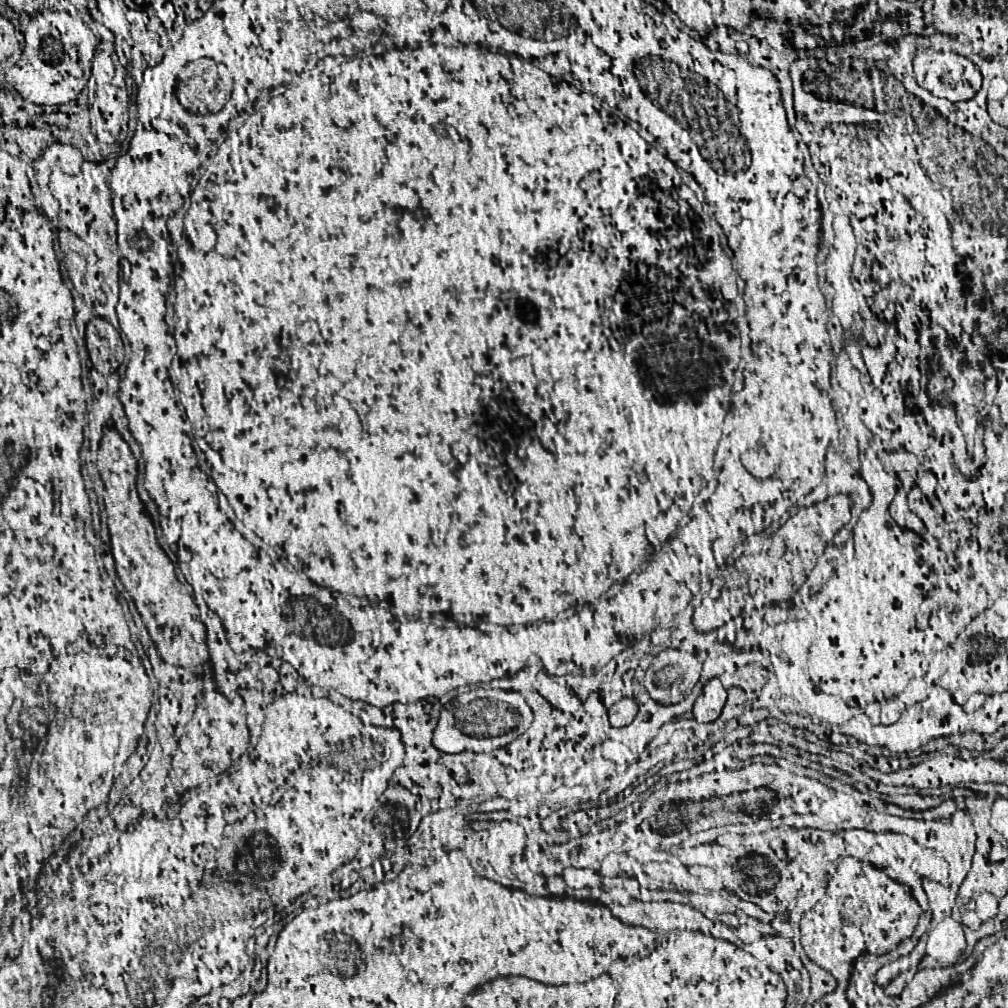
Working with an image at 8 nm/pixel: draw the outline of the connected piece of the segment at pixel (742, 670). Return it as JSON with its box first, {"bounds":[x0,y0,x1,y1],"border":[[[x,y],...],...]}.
{"bounds":[734,664,768,692],"border":[[[746,664],[746,666],[740,666],[736,672],[734,672],[734,686],[736,688],[742,688],[746,692],[752,692],[752,690],[760,690],[768,680],[768,672],[758,666],[758,664]]]}

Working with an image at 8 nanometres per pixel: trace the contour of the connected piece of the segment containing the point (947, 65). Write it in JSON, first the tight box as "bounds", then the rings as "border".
{"bounds":[920,52,982,100],"border":[[[920,52],[920,86],[948,100],[964,100],[982,88],[976,64],[956,52]]]}

